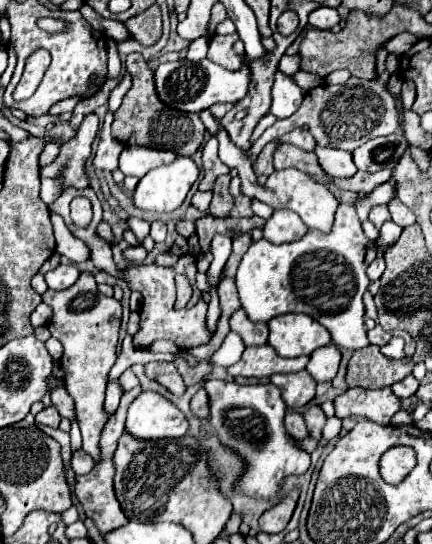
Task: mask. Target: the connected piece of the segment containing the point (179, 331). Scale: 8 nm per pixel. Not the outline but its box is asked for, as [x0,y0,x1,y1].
[124,254,210,350]

